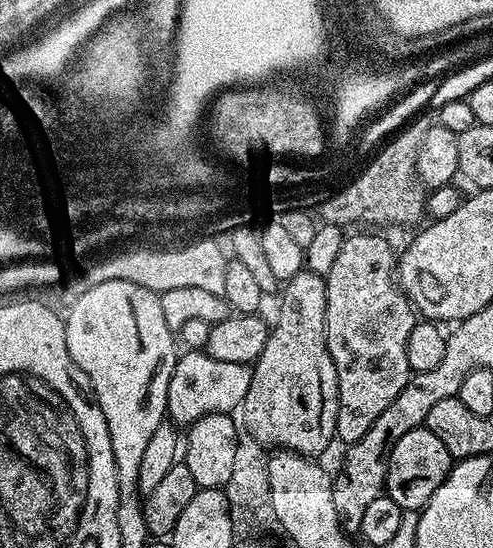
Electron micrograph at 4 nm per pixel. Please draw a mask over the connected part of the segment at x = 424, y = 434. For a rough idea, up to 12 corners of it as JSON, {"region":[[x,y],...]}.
{"region":[[423,425],[391,449],[384,494],[420,512],[454,458]]}

